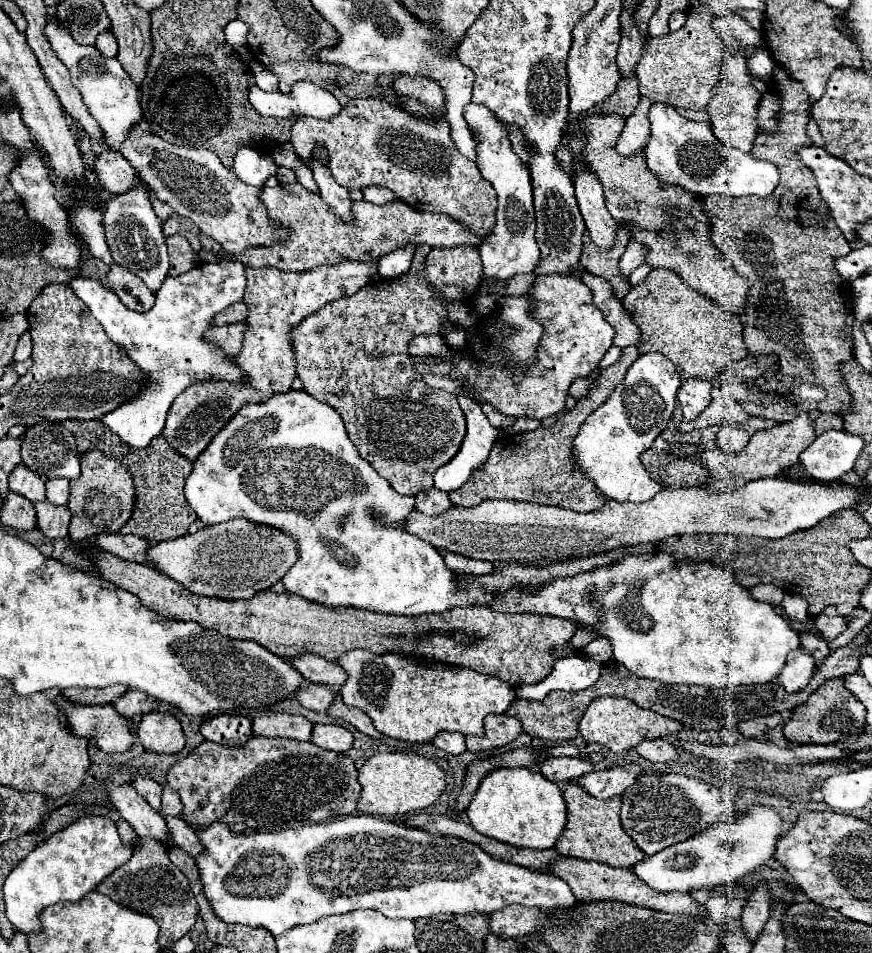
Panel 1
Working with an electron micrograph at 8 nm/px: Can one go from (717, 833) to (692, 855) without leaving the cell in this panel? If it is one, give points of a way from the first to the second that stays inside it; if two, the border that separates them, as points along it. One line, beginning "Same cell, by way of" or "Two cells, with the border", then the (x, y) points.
Same cell, by way of (693, 853)

